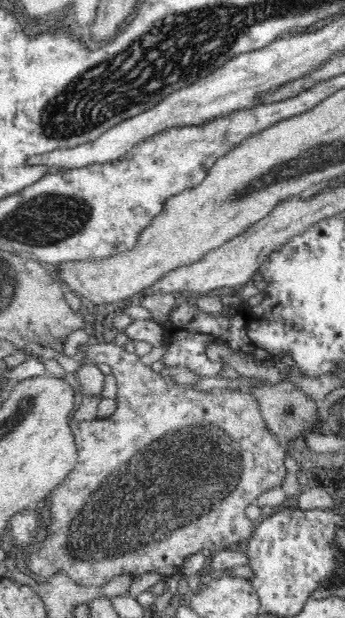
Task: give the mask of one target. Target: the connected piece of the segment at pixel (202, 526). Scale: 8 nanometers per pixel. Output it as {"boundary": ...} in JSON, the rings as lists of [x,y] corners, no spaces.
{"boundary":[[[121,341],[100,344],[81,345],[78,348],[78,357],[90,358],[99,366],[108,365],[112,369],[112,375],[117,382],[117,409],[115,413],[107,419],[96,418],[94,420],[74,421],[71,422],[71,432],[73,433],[76,452],[76,464],[70,470],[70,474],[62,480],[60,484],[48,496],[51,501],[50,516],[51,522],[49,527],[42,528],[42,531],[49,533],[44,540],[39,541],[32,550],[24,553],[25,563],[16,565],[22,567],[27,572],[34,573],[37,579],[46,580],[52,578],[54,574],[63,572],[69,576],[71,580],[82,586],[102,586],[110,579],[124,576],[143,576],[149,571],[156,571],[162,576],[174,576],[181,572],[182,564],[185,559],[191,554],[200,552],[203,548],[214,553],[226,548],[238,547],[244,543],[255,530],[256,521],[251,520],[245,516],[244,510],[253,504],[254,500],[258,498],[263,492],[272,490],[272,488],[280,487],[284,478],[286,478],[286,446],[279,441],[279,438],[270,432],[265,424],[260,405],[256,401],[256,397],[252,393],[242,392],[240,389],[235,391],[214,391],[202,392],[198,390],[189,390],[184,388],[179,392],[182,399],[181,404],[172,404],[170,402],[170,385],[172,382],[162,376],[160,373],[154,372],[151,366],[141,362],[141,359],[136,353],[130,354],[126,352],[124,347],[121,347]]]}

